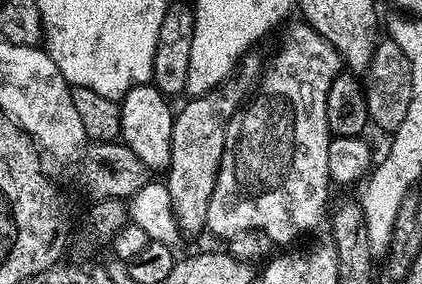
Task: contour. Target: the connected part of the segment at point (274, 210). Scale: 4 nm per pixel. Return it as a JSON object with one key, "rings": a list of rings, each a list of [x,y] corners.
{"rings":[[[305,22],[297,23],[283,34],[270,65],[262,72],[262,81],[256,84],[256,91],[226,127],[224,154],[218,167],[216,186],[212,190],[212,202],[208,202],[206,219],[207,229],[221,238],[255,228],[268,234],[275,245],[290,246],[297,236],[312,231],[321,222],[322,215],[323,220],[327,215],[326,199],[330,196],[329,188],[332,188],[328,172],[332,137],[326,117],[326,95],[344,65],[338,51],[318,31]]]}

